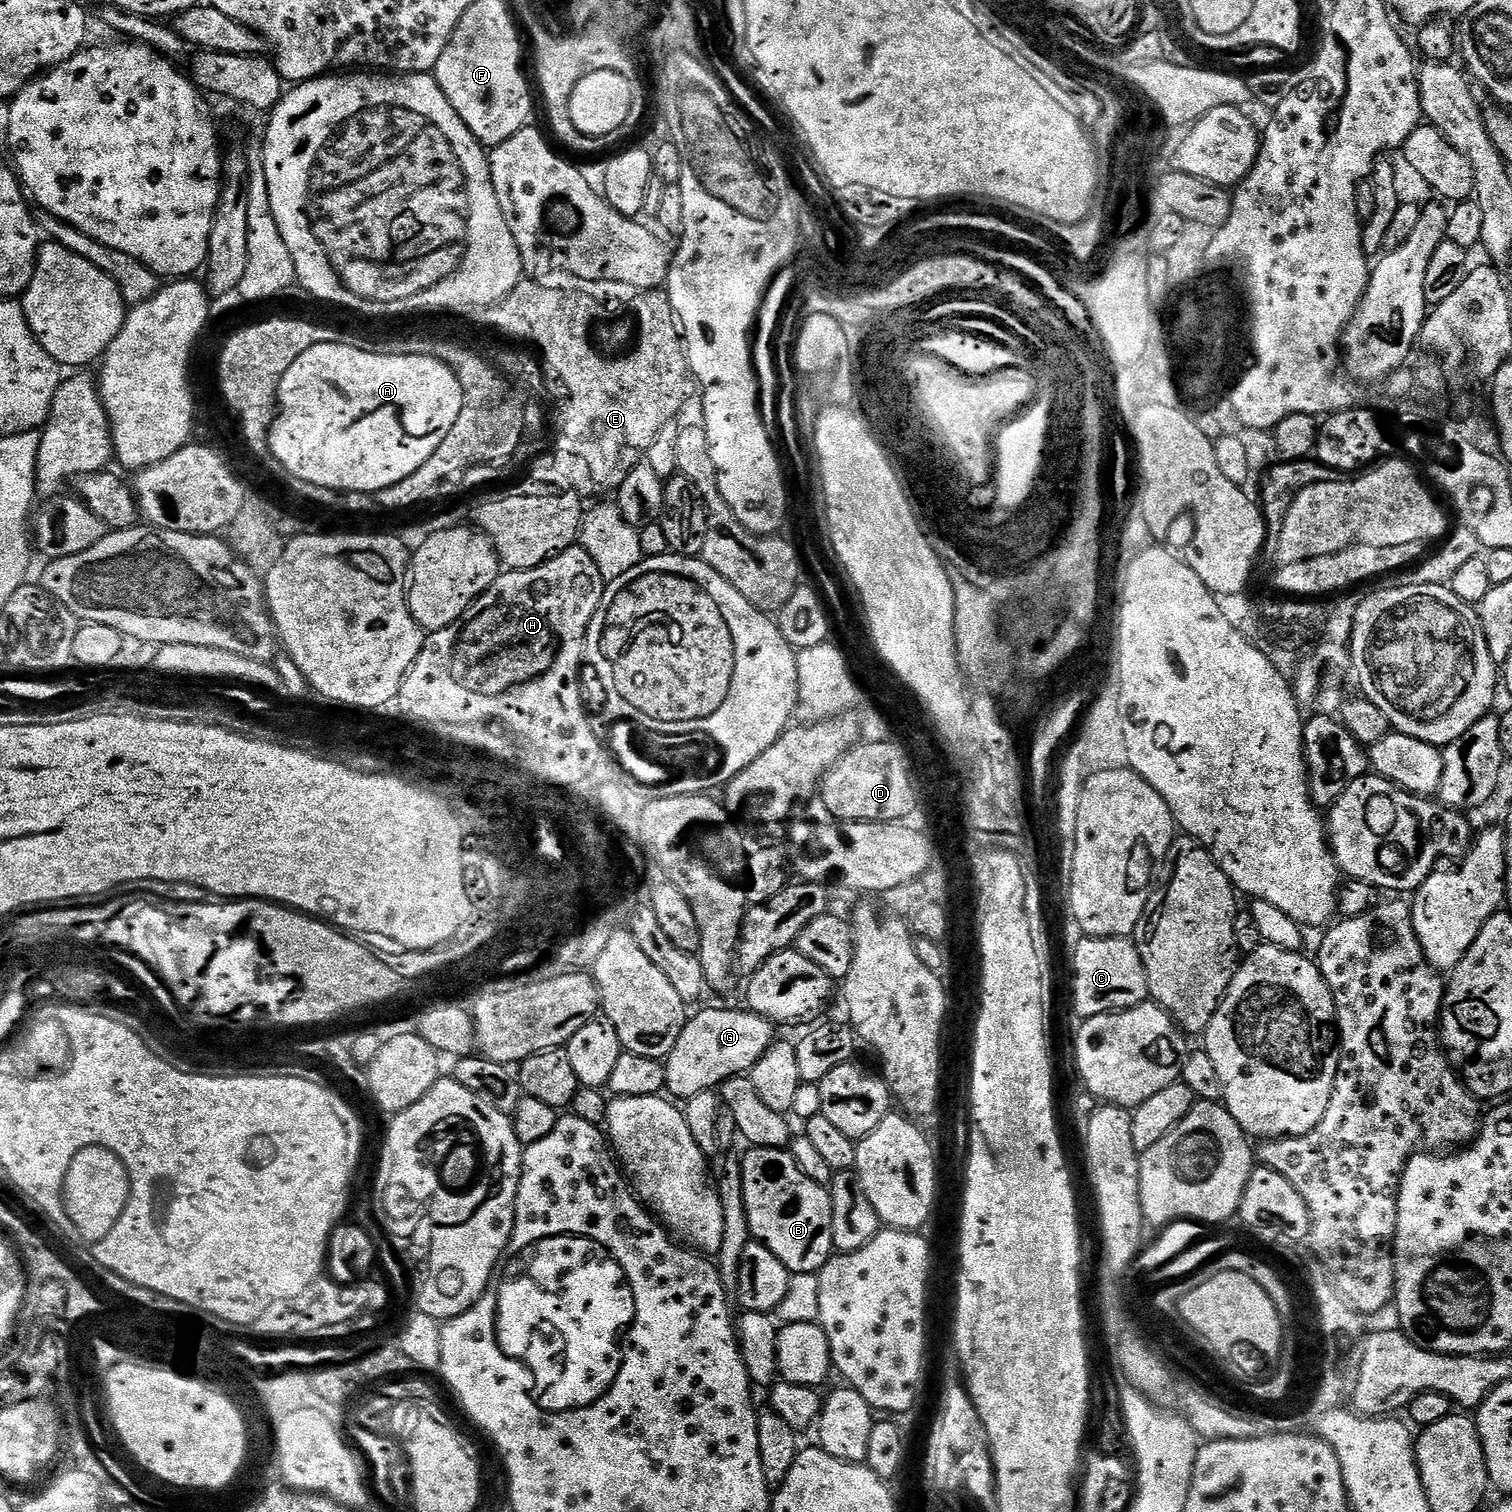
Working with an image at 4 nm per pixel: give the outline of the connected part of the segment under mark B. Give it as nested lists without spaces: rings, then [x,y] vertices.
[[[749,1147],[748,1153],[744,1152],[741,1159],[742,1170],[742,1190],[744,1191],[745,1200],[745,1216],[749,1222],[749,1230],[751,1235],[755,1237],[759,1243],[766,1245],[772,1251],[774,1258],[778,1258],[778,1262],[782,1262],[782,1266],[786,1266],[786,1270],[793,1274],[812,1274],[819,1273],[822,1266],[826,1266],[826,1262],[834,1254],[832,1247],[832,1193],[827,1187],[819,1185],[813,1179],[808,1178],[799,1168],[799,1163],[792,1156],[792,1153],[782,1148],[754,1148]]]

